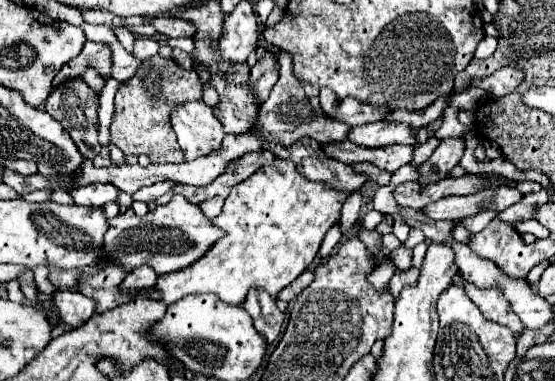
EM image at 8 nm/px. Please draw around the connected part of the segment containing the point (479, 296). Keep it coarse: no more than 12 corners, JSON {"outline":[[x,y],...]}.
{"outline":[[462,279],[466,295],[484,317],[510,327],[524,323],[512,313],[500,287],[480,289]]}

